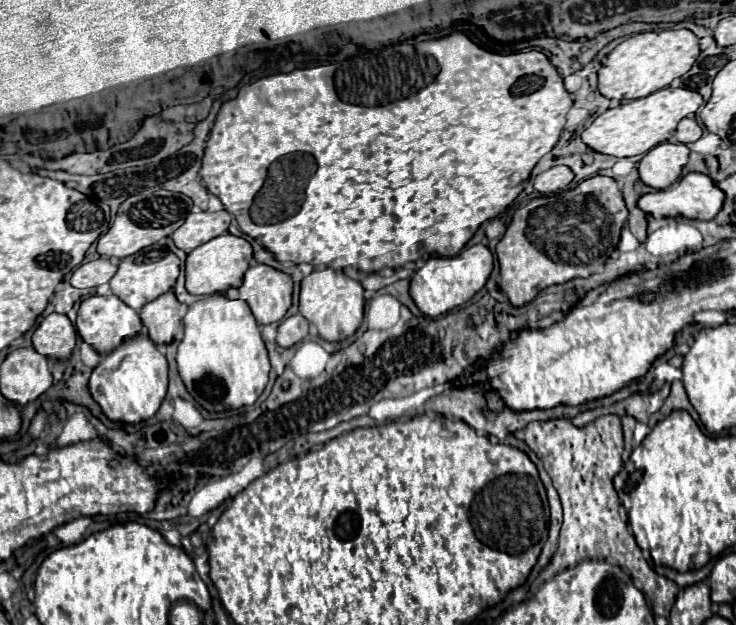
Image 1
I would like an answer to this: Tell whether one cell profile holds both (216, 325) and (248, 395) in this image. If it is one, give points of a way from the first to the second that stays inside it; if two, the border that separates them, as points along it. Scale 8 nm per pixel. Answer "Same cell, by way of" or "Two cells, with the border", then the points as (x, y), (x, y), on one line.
Same cell, by way of (238, 379)

